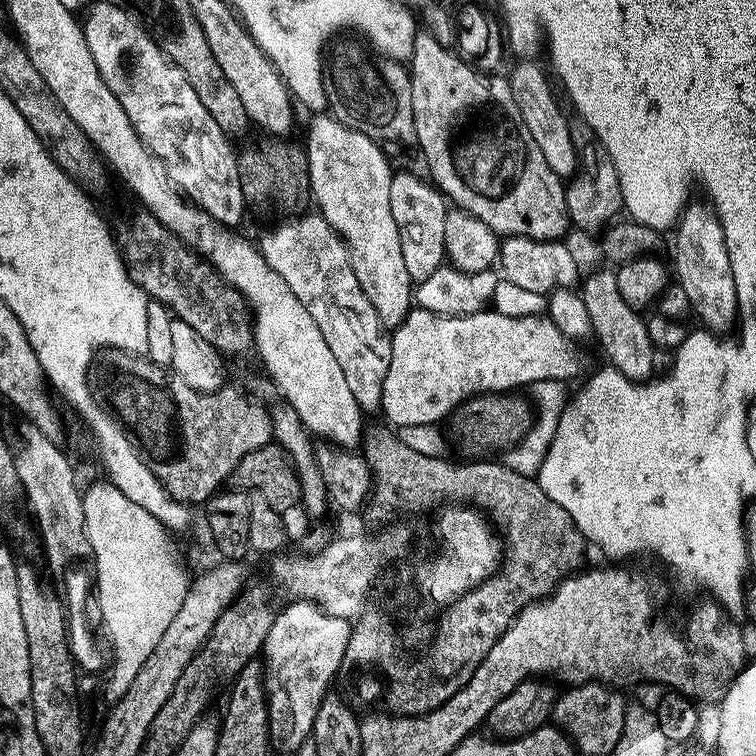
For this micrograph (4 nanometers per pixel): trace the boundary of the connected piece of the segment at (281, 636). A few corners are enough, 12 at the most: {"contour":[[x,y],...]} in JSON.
{"contour":[[315,602],[273,615],[269,737],[311,733],[350,626]]}

